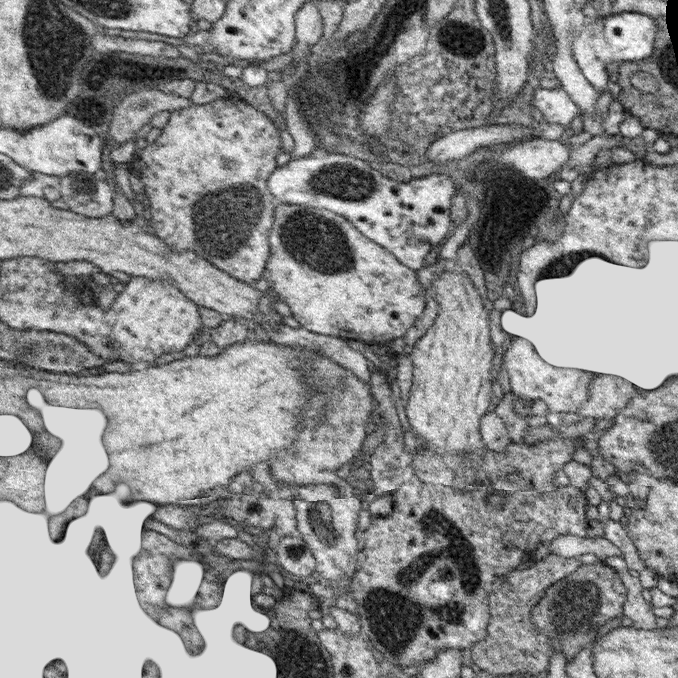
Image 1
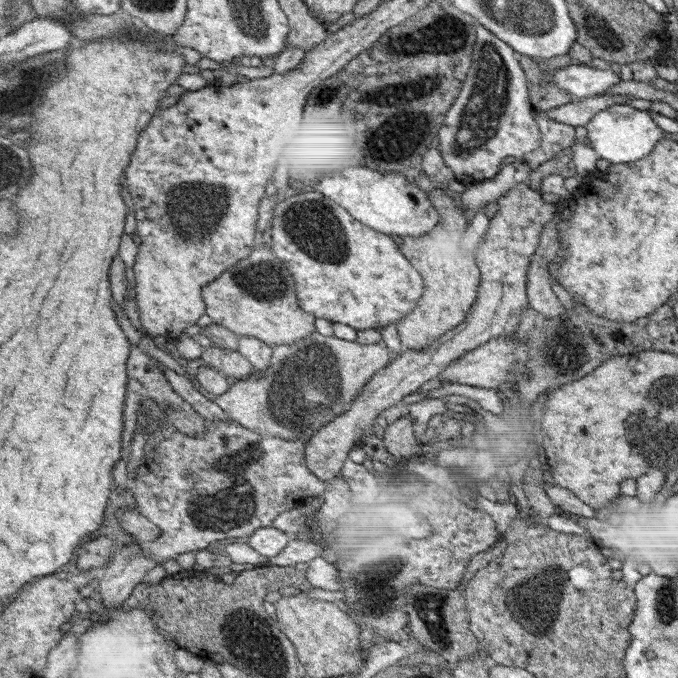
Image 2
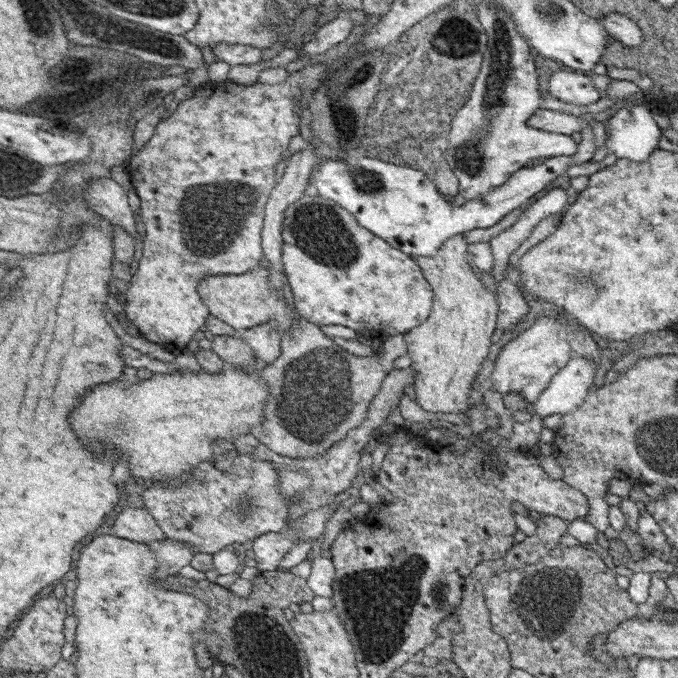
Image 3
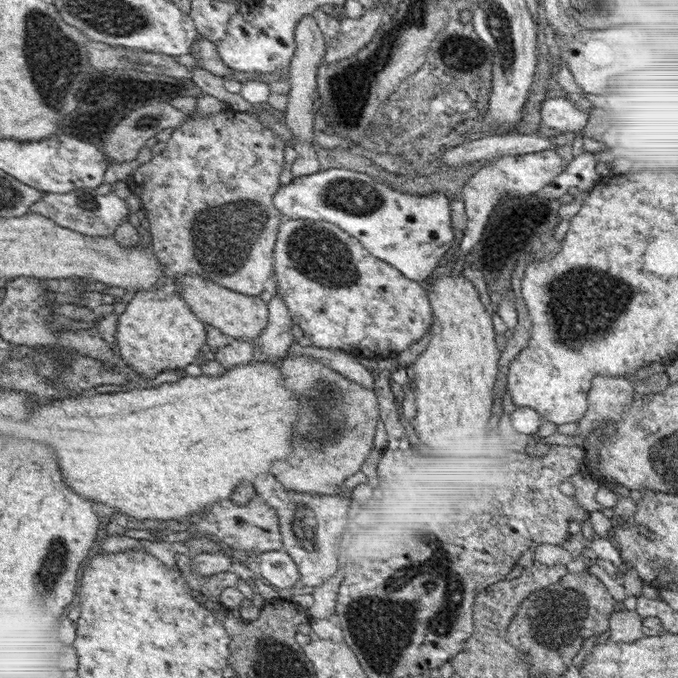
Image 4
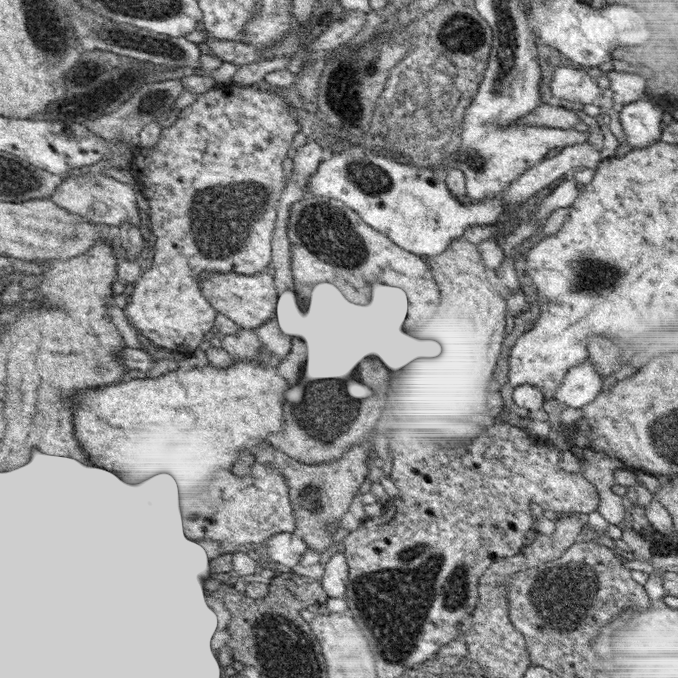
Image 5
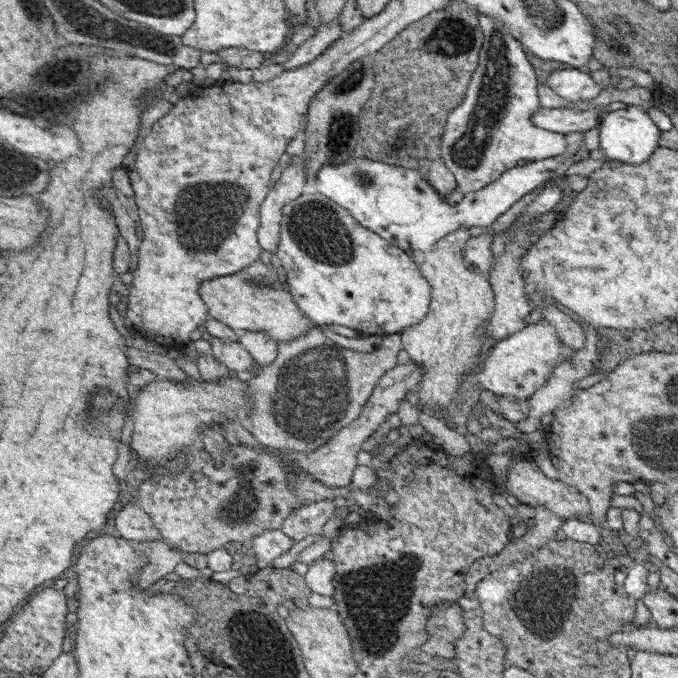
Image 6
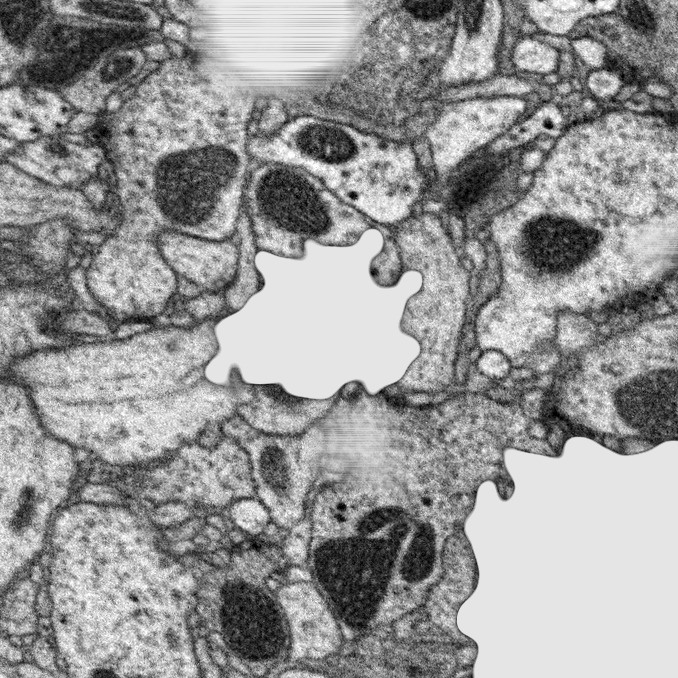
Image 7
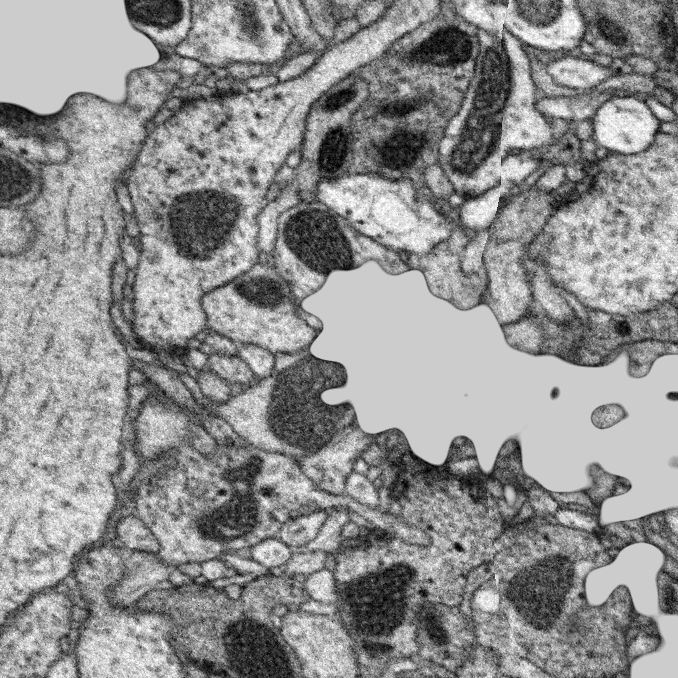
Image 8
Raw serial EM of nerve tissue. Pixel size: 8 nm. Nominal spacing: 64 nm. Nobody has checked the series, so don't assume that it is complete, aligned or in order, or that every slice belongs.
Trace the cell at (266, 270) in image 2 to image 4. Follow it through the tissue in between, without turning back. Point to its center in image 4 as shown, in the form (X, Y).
(242, 317)

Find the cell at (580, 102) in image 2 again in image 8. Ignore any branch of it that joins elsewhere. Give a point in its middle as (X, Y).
(580, 109)

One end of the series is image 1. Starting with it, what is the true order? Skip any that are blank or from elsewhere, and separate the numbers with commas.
1, 4, 7, 5, 3, 6, 8, 2

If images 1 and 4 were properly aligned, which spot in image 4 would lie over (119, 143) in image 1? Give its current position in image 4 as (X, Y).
(124, 162)

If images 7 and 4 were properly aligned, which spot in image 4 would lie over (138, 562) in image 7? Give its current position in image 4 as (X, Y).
(164, 613)

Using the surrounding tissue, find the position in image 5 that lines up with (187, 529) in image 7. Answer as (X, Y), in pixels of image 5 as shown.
(227, 564)

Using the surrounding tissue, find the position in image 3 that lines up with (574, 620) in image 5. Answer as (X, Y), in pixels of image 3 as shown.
(560, 627)

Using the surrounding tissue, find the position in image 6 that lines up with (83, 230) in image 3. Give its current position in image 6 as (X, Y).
(83, 230)

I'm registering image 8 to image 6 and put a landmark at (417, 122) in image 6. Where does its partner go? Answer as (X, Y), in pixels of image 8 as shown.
(417, 132)

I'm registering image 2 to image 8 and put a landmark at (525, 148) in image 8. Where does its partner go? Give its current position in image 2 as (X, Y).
(525, 158)

